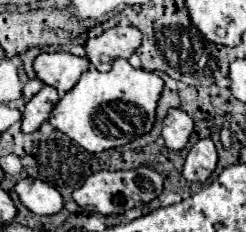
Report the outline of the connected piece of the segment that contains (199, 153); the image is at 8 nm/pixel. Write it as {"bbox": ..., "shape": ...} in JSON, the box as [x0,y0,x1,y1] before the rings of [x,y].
{"bbox":[182,139,218,183],"shape":[[[200,139],[188,153],[182,175],[186,181],[204,183],[216,169],[218,153],[212,139]]]}

